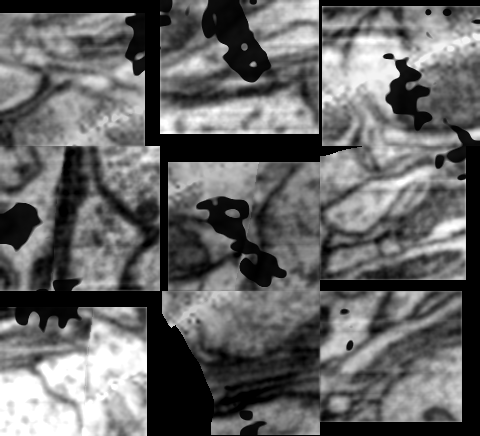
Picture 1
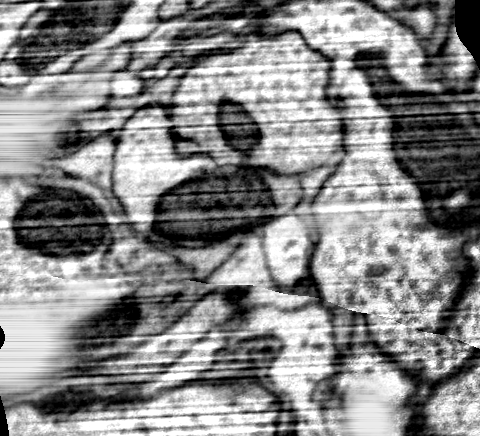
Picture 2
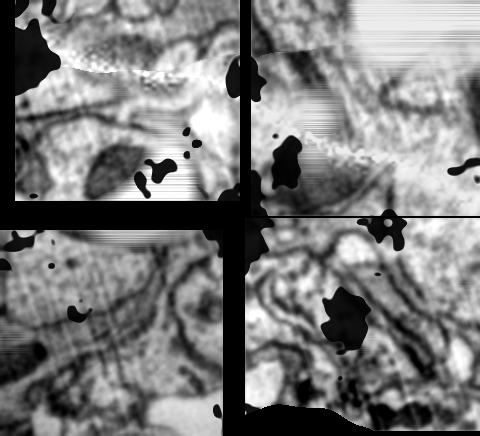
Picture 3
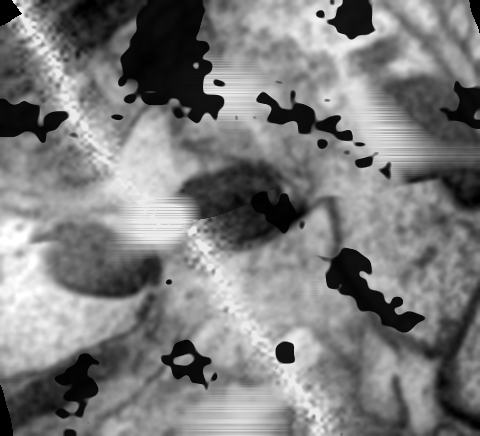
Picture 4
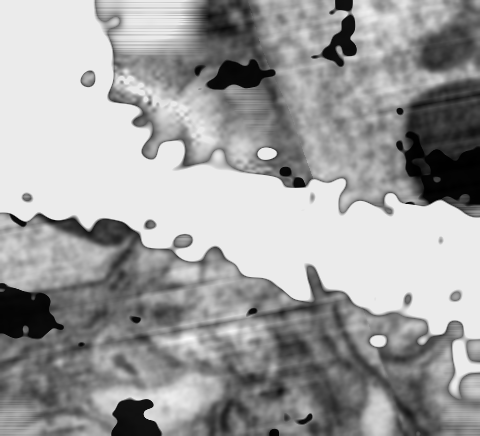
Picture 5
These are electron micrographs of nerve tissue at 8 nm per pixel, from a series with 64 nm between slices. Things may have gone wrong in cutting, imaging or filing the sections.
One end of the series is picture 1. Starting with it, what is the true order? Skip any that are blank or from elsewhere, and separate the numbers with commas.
1, 2, 4, 5, 3

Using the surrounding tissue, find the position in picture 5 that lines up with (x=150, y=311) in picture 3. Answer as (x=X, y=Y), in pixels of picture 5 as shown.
(x=105, y=303)

